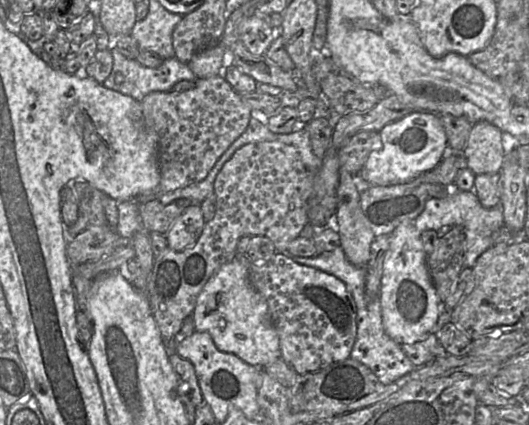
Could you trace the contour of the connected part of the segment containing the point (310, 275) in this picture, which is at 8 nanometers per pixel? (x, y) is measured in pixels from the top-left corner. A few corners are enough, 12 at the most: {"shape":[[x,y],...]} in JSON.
{"shape":[[284,254],[248,263],[298,374],[350,357],[340,279]]}

